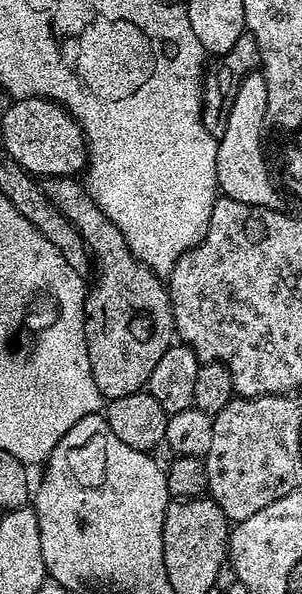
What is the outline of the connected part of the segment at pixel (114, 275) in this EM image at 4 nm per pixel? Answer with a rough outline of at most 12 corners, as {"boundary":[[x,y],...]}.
{"boundary":[[71,175],[42,193],[94,260],[90,373],[109,401],[143,392],[174,343],[165,280]]}

